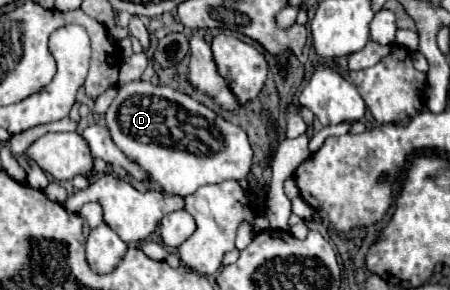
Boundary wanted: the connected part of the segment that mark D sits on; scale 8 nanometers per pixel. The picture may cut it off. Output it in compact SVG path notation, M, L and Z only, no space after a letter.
M132 81L120 87L116 99L106 111L106 125L118 149L138 161L150 173L150 179L156 181L168 195L186 197L208 183L222 183L228 179L244 181L252 171L252 147L248 143L248 135L240 127L228 123L202 103L172 87L152 85L146 81Z

